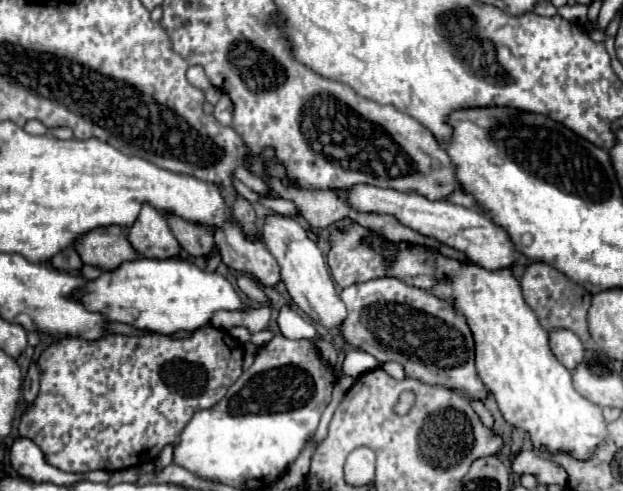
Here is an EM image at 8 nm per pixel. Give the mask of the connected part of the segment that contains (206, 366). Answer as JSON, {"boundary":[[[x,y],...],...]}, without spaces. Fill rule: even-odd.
{"boundary":[[[210,324],[204,328],[198,328],[192,338],[188,340],[172,340],[170,336],[162,336],[162,334],[150,334],[150,336],[124,336],[124,334],[108,334],[96,342],[86,342],[82,338],[62,338],[54,344],[50,344],[40,360],[38,360],[38,368],[40,368],[40,378],[42,378],[42,394],[38,394],[36,402],[30,406],[30,410],[26,414],[22,414],[20,418],[20,436],[30,438],[32,442],[36,442],[36,446],[40,446],[40,450],[44,450],[46,462],[50,462],[56,468],[62,468],[64,472],[90,472],[90,470],[108,470],[108,472],[116,472],[116,470],[126,470],[126,468],[136,468],[140,464],[152,462],[154,458],[158,458],[158,454],[162,452],[162,448],[166,444],[174,444],[180,436],[180,432],[186,428],[186,424],[190,422],[190,418],[198,412],[198,410],[206,410],[216,406],[224,396],[226,390],[232,386],[232,382],[236,382],[236,378],[242,374],[242,344],[232,338],[226,330],[218,330],[212,328]]]}

